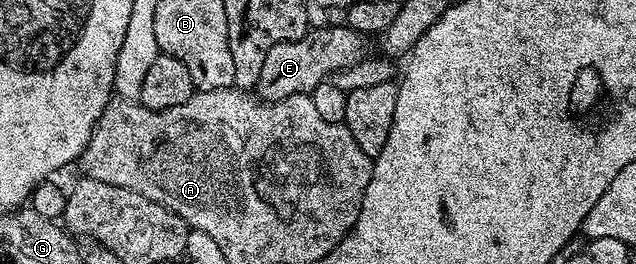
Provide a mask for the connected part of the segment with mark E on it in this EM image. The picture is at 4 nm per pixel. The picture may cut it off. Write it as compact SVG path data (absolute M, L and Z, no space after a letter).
M329 23L320 29L308 28L301 39L269 47L269 55L265 55L265 64L261 66L261 79L257 79L255 84L259 100L280 101L292 97L294 93L310 95L319 84L330 79L337 71L353 67L353 63L368 56L367 41L364 34L353 31L345 23Z

